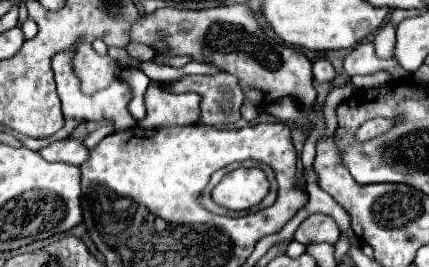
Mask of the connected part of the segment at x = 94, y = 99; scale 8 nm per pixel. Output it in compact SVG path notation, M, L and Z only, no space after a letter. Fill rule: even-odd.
M61 52L61 54L57 54L57 56L53 58L55 80L57 80L57 92L59 92L59 98L61 98L61 104L63 104L65 126L63 126L59 132L55 132L53 136L49 136L49 138L27 138L27 136L17 134L19 140L21 140L29 150L35 150L35 152L37 152L37 150L49 146L51 142L57 142L57 140L61 140L61 138L71 136L73 128L75 128L79 122L87 122L87 120L103 120L103 118L113 120L115 130L127 130L127 128L133 128L133 126L135 126L133 118L131 118L129 112L127 112L127 102L131 100L131 92L129 92L127 84L121 82L121 80L115 80L115 82L111 84L111 88L105 88L105 90L101 90L101 92L97 92L97 94L93 94L93 96L87 96L87 94L81 92L81 84L79 84L79 80L77 80L77 76L73 74L71 58L73 58L71 52Z

